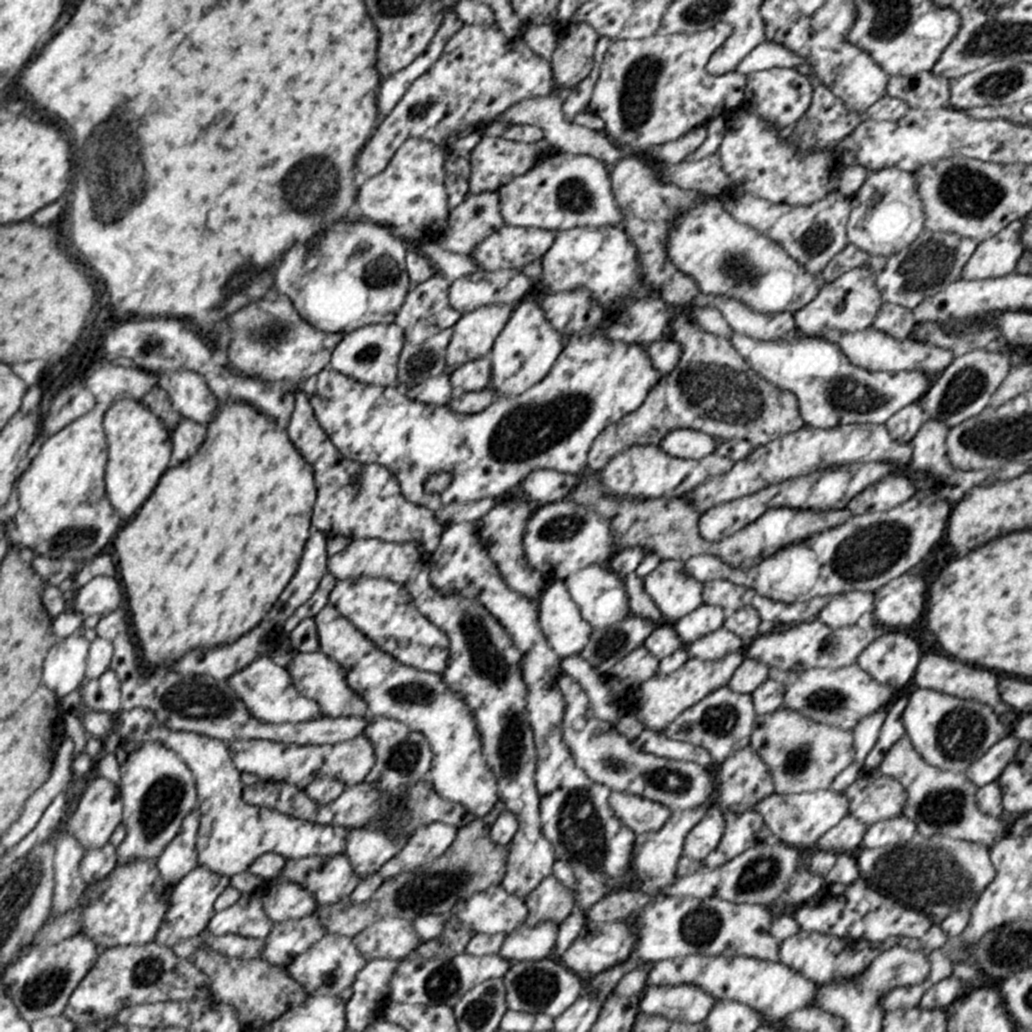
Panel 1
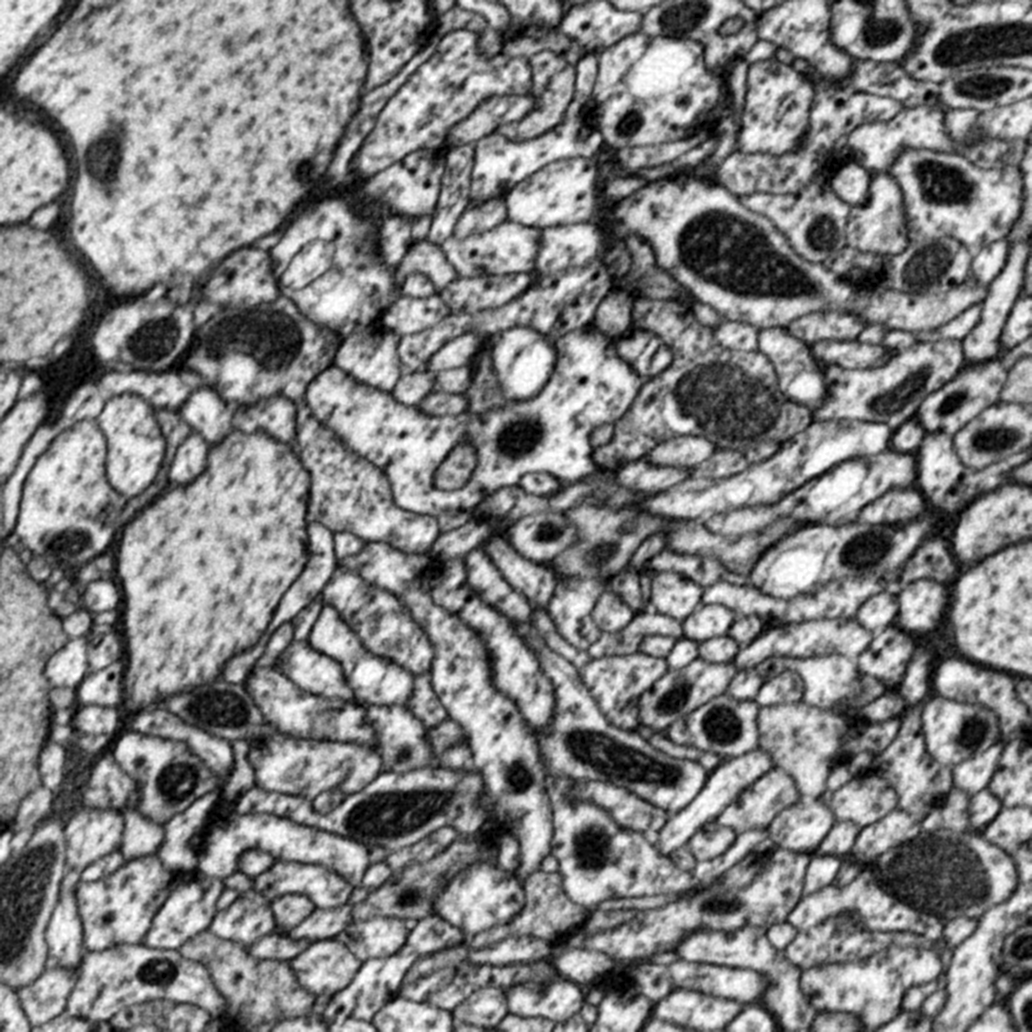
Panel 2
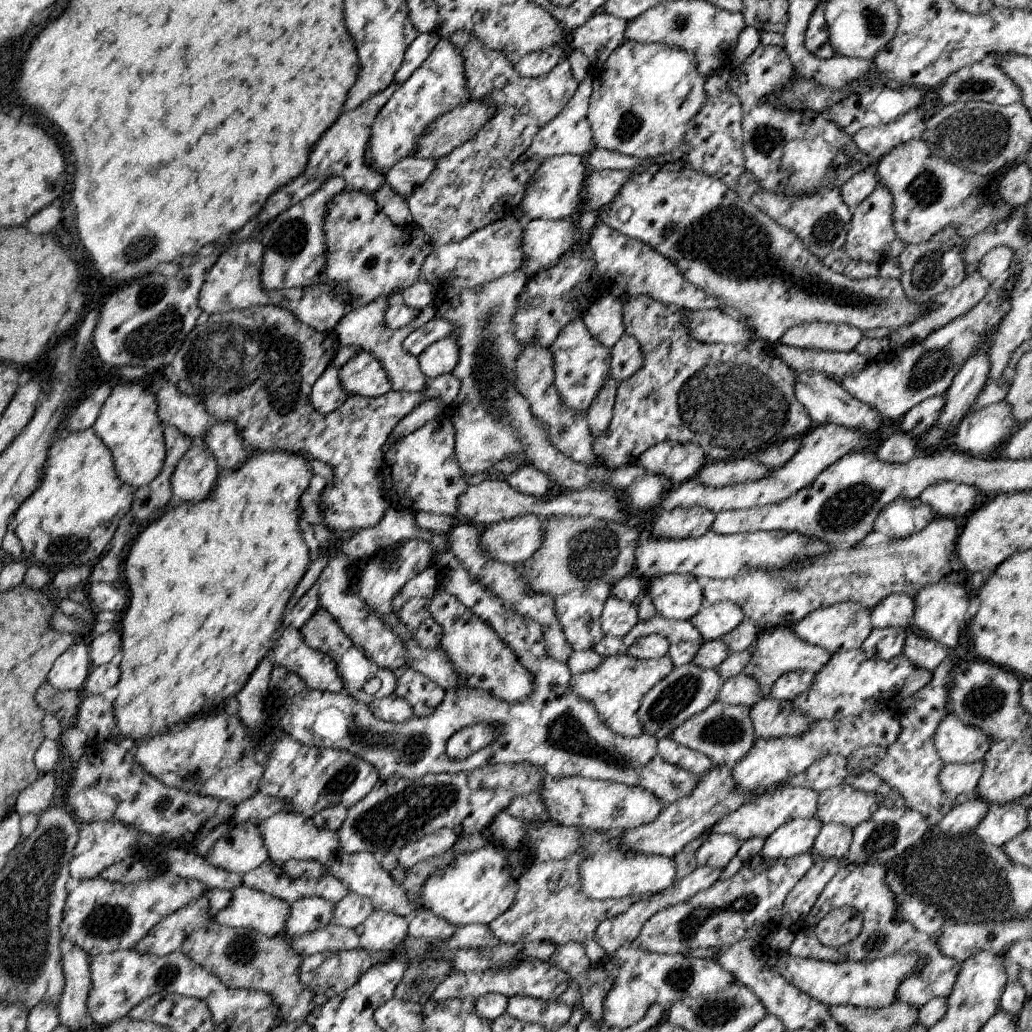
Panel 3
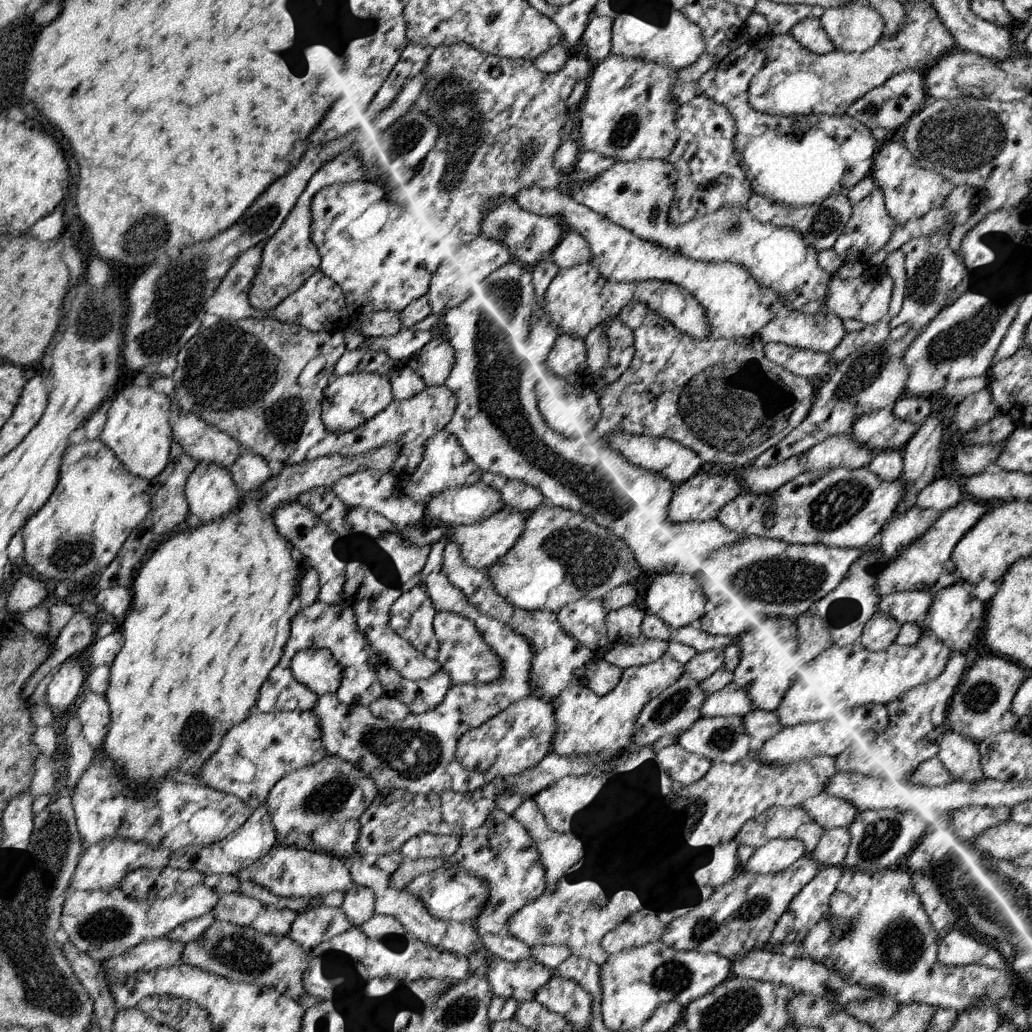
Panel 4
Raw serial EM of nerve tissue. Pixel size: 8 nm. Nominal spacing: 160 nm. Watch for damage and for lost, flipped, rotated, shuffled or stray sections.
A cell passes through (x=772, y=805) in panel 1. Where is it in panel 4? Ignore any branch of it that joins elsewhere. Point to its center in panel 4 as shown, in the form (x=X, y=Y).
(x=774, y=856)

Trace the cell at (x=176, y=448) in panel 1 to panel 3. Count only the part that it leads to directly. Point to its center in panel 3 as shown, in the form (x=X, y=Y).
(x=197, y=474)

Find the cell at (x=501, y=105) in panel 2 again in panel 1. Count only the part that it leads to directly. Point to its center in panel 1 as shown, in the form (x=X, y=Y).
(x=547, y=112)

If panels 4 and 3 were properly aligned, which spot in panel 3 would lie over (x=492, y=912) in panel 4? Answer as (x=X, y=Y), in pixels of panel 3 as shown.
(x=489, y=908)

